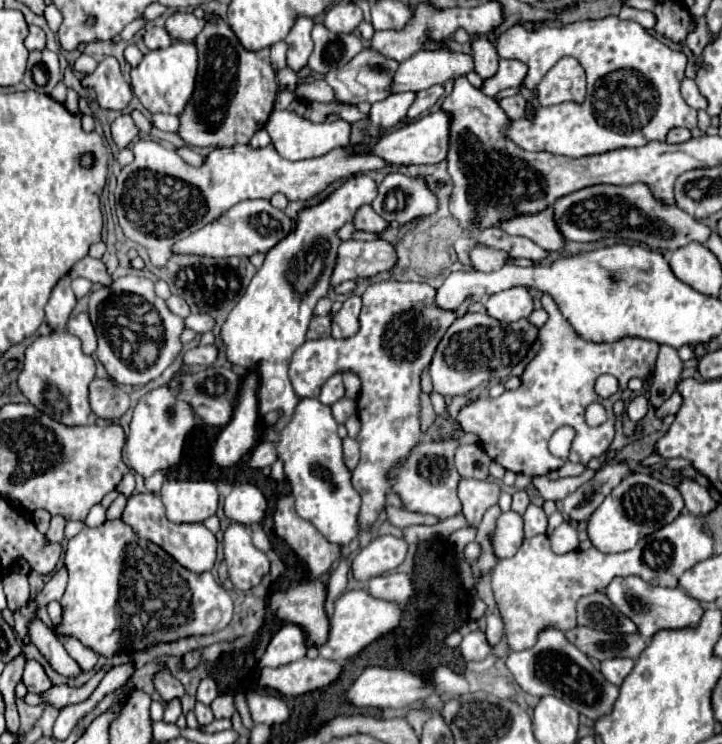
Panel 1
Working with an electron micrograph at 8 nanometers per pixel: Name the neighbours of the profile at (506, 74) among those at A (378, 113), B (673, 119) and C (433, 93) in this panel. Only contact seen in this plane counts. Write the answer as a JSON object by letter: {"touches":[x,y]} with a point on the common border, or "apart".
{"A":"apart","B":{"touches":[520,62]},"C":"apart"}

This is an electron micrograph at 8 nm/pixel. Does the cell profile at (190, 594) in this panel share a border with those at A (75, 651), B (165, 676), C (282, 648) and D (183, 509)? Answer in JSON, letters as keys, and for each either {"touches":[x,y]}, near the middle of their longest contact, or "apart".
{"A":{"touches":[79,641]},"B":"apart","C":"apart","D":"apart"}

